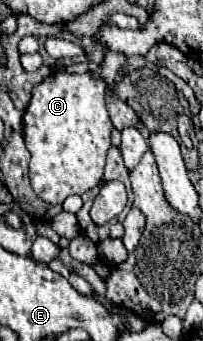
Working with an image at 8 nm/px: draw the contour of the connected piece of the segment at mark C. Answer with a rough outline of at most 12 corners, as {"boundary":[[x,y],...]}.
{"boundary":[[110,49],[94,71],[32,91],[24,141],[32,189],[60,205],[102,175],[104,99],[124,77]]}

